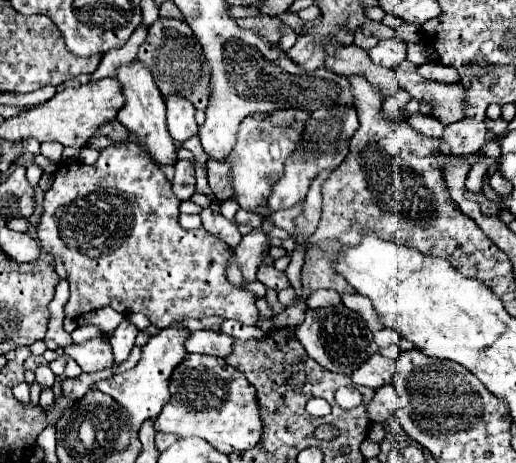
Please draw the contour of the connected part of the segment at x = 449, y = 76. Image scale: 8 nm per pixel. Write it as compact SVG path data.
M426 62L426 64L420 64L416 66L416 72L426 78L426 80L434 80L434 82L458 82L458 72L454 68L448 68L448 66L442 66L442 64L436 64L436 62Z

